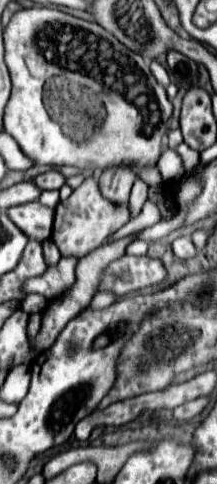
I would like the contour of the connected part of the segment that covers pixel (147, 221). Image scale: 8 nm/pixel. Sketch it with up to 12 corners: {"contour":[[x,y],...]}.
{"contour":[[147,200],[138,216],[108,238],[113,242],[161,220],[159,210]]}

